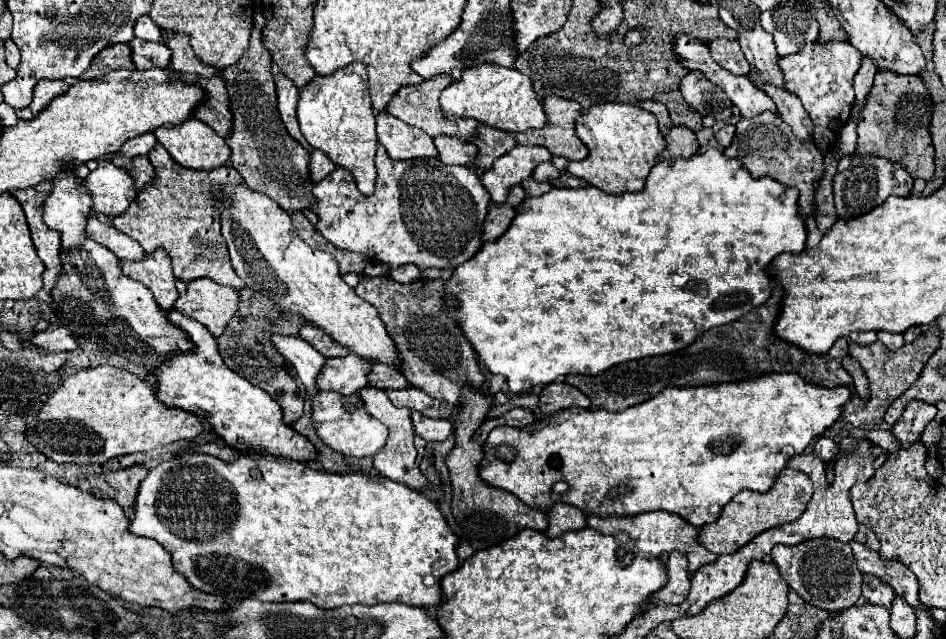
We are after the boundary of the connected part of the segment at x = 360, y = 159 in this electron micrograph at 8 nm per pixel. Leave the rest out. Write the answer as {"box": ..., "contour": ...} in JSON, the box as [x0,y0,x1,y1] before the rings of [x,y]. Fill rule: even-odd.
{"box":[298,62,376,196],"contour":[[[352,62],[332,76],[314,76],[308,86],[300,90],[298,102],[298,122],[306,142],[322,150],[336,166],[346,168],[356,182],[356,188],[368,196],[374,190],[376,178],[376,122],[374,110],[368,98],[368,82],[366,82],[366,66],[362,62]]]}

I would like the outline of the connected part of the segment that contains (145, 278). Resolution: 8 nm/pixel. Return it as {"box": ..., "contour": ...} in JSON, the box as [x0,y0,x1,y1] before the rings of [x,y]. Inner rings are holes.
{"box":[120,248,178,310],"contour":[[[156,248],[152,254],[144,254],[140,262],[120,260],[120,266],[126,276],[142,282],[152,292],[162,310],[172,308],[178,298],[178,290],[174,286],[176,278],[172,274],[170,256],[164,248]]]}

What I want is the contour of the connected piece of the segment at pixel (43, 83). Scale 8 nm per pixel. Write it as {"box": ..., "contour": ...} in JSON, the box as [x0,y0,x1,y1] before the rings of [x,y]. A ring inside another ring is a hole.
{"box":[16,80,70,120],"contour":[[[40,80],[40,82],[36,84],[36,88],[34,88],[34,98],[32,98],[30,106],[16,110],[16,116],[22,118],[22,120],[34,118],[40,110],[44,110],[44,108],[50,104],[50,100],[52,100],[54,96],[64,94],[68,88],[70,88],[70,86],[68,86],[64,80]]]}

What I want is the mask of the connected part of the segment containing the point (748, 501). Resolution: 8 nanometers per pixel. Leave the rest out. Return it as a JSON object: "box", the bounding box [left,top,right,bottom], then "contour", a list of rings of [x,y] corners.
{"box":[698,468,812,554],"contour":[[[784,468],[778,474],[778,480],[768,492],[752,492],[752,490],[742,490],[736,494],[722,510],[720,518],[712,524],[706,524],[698,530],[698,544],[708,548],[714,554],[732,554],[740,550],[746,542],[750,542],[754,536],[758,536],[764,530],[770,530],[774,526],[786,524],[796,520],[802,512],[804,506],[808,504],[812,496],[812,482],[804,472]]]}

